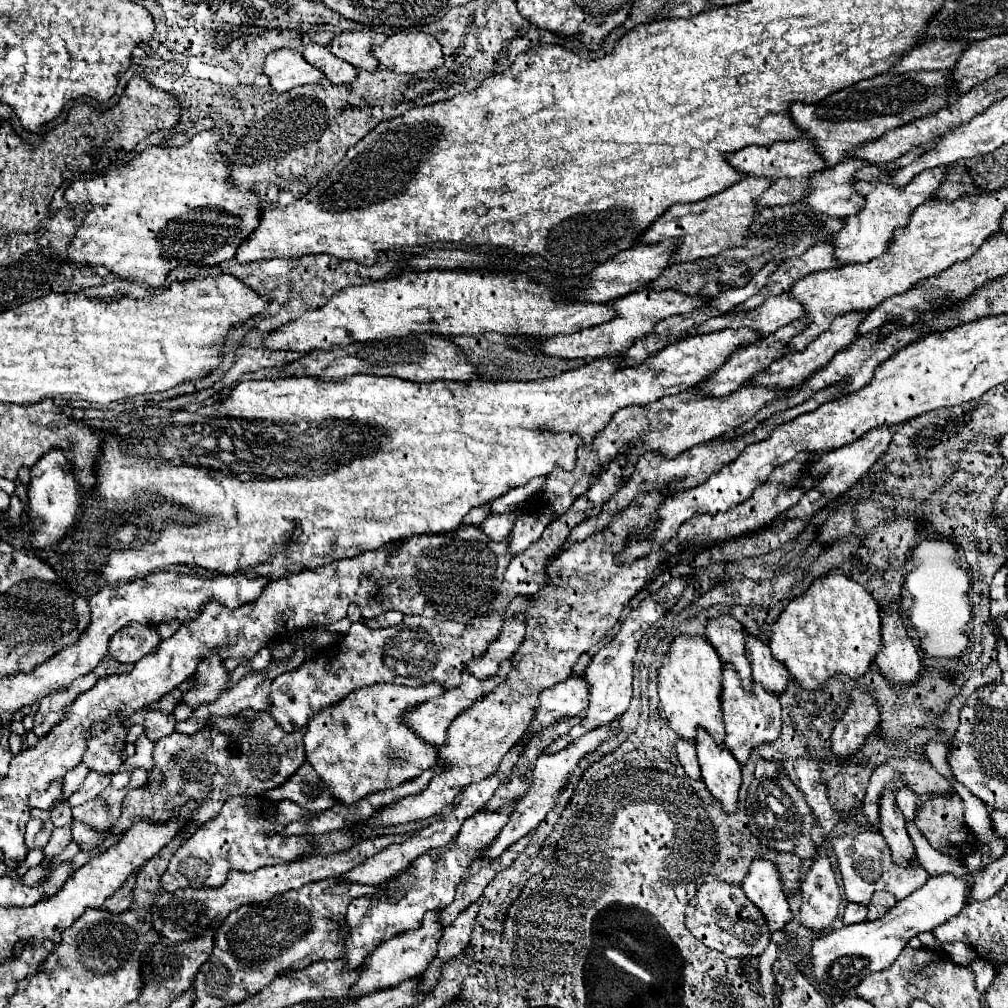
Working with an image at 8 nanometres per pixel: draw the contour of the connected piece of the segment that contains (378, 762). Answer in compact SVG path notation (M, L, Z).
M381 684L381 686L353 690L353 694L347 694L341 702L319 710L307 724L305 756L307 756L307 762L313 766L313 770L319 774L319 778L325 782L327 790L331 790L331 796L337 802L345 802L345 806L349 806L349 804L353 804L353 802L357 802L373 792L395 788L401 782L413 780L427 768L435 768L437 766L435 764L437 762L435 746L417 738L401 722L401 714L407 708L413 708L417 704L423 704L431 698L439 696L441 692L443 690L439 684L437 686L435 684L419 686L417 690L413 690L411 686L385 686L385 684Z

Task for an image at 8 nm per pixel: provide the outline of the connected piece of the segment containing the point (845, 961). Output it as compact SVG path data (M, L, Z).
M973 872L963 878L955 878L953 874L931 876L921 888L917 888L909 898L897 902L893 910L889 910L883 918L873 922L861 922L843 926L837 930L823 930L811 942L811 978L817 990L825 996L847 996L855 986L859 986L869 972L877 972L889 968L903 946L917 932L931 932L935 926L945 920L957 916L969 898L969 890L973 888Z

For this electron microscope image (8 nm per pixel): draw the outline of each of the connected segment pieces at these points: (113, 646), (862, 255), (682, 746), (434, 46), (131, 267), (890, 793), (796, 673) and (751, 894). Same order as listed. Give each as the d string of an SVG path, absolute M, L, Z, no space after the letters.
M131 622L129 626L113 634L113 638L109 640L109 656L117 662L135 664L141 656L153 652L159 646L159 642L161 638L155 628Z
M945 168L923 170L903 188L893 188L893 186L879 182L879 180L855 182L853 184L855 194L861 194L865 198L865 204L857 214L845 218L841 230L837 230L835 234L829 236L827 242L835 248L833 250L835 264L837 266L851 266L851 264L859 264L859 262L869 262L871 258L877 258L879 254L883 254L889 240L893 238L893 230L899 226L905 226L911 216L911 210L917 208L919 204L923 204L925 200L929 200L933 190L943 182L943 170Z
M677 738L675 746L677 746L677 756L679 756L679 762L681 762L685 774L689 778L701 778L701 770L699 770L699 764L697 764L697 754L695 754L695 744L685 742L685 738Z
M395 32L387 36L385 44L373 46L373 54L397 74L415 74L443 66L441 44L425 32Z
M207 130L183 146L149 146L125 168L95 180L77 180L65 190L67 204L79 204L85 216L69 244L71 266L105 266L125 280L141 280L153 288L163 286L165 276L177 266L215 266L235 256L237 246L253 232L259 220L259 200L251 192L239 192L229 184L227 162L221 158L217 142L219 130Z
M885 790L879 802L879 832L891 848L893 860L897 864L907 864L915 856L913 842L905 830L905 818L895 804L895 790Z
M833 568L827 576L815 578L803 596L785 606L773 624L769 648L799 684L817 690L831 676L847 674L859 678L865 674L881 650L879 626L881 616L875 598L859 582Z
M753 860L741 886L745 896L765 914L771 932L781 930L791 920L787 894L781 890L781 878L773 862Z

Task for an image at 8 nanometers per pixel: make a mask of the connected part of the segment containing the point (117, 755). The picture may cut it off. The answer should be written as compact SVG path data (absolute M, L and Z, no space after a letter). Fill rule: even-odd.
M113 714L107 720L93 724L91 730L85 732L87 738L87 748L83 754L83 764L89 766L89 770L99 770L99 774L111 774L111 772L119 772L119 768L123 766L123 752L125 752L125 738L127 738L129 726L125 724L125 718L121 714Z

